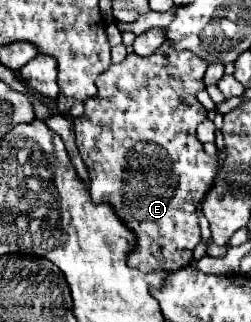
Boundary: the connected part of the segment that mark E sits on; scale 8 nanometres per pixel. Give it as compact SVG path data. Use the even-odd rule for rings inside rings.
M169 42L147 58L127 56L119 64L111 64L97 80L97 94L85 102L85 112L73 118L79 154L89 170L91 200L95 204L113 204L117 218L137 236L137 244L127 264L141 272L185 268L193 260L193 250L201 240L197 204L211 190L217 174L217 158L203 150L195 138L195 128L207 118L207 110L197 102L195 94L205 88L203 74L207 62L193 52L175 52Z

